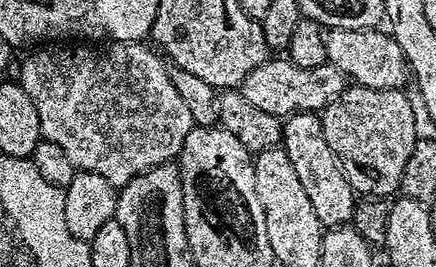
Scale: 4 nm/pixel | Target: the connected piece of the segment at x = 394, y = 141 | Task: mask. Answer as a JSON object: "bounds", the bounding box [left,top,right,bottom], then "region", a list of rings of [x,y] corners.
{"bounds":[320,84,418,198],"region":[[[355,84],[320,113],[325,140],[337,154],[356,195],[389,198],[400,189],[401,174],[418,140],[411,99],[404,94],[402,89],[379,91]]]}

